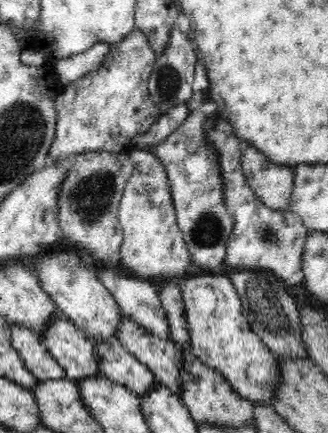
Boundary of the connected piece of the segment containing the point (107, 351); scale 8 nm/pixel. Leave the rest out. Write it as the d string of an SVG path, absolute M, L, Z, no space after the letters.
M118 339L98 341L93 345L99 370L105 378L125 385L139 397L146 396L158 384L154 374L146 365L136 360Z

